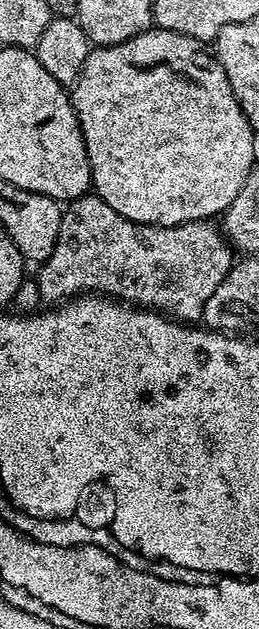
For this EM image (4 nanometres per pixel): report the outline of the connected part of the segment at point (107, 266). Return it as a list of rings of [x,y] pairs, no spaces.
[[[86,195],[78,197],[77,200],[68,202],[68,204],[64,206],[61,215],[59,235],[55,239],[55,247],[51,251],[49,258],[40,262],[38,268],[41,270],[37,273],[37,289],[41,292],[42,299],[49,301],[45,303],[60,303],[62,301],[68,301],[78,295],[93,295],[98,293],[150,310],[154,313],[163,313],[165,316],[172,317],[182,323],[200,322],[205,311],[207,299],[211,299],[215,287],[219,287],[219,283],[223,283],[223,279],[229,274],[229,270],[232,269],[235,264],[235,250],[233,246],[229,244],[224,232],[222,232],[218,226],[216,229],[213,224],[214,222],[212,220],[208,220],[188,221],[182,225],[144,225],[143,223],[135,223],[131,219],[119,215],[119,211],[115,211],[115,207],[107,207],[107,203],[99,196]]]

